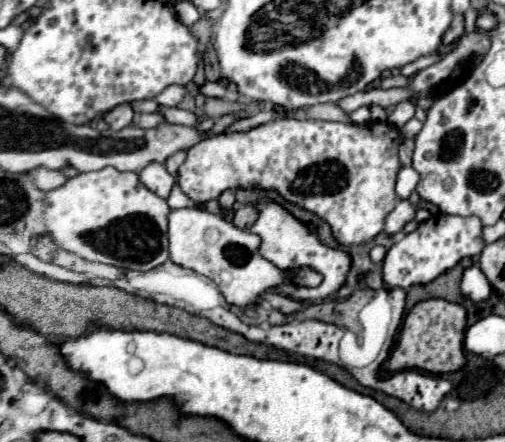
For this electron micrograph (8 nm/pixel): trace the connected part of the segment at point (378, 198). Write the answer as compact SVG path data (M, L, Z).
M276 119L268 125L260 125L248 133L220 133L208 141L200 141L186 153L186 161L176 173L176 183L182 193L194 203L206 203L218 199L224 189L236 187L260 187L276 189L286 201L296 203L308 211L318 213L332 227L334 239L342 245L366 243L376 237L384 227L384 217L394 209L398 197L394 191L396 175L400 171L398 147L402 133L390 123L330 123L330 121L298 121Z

